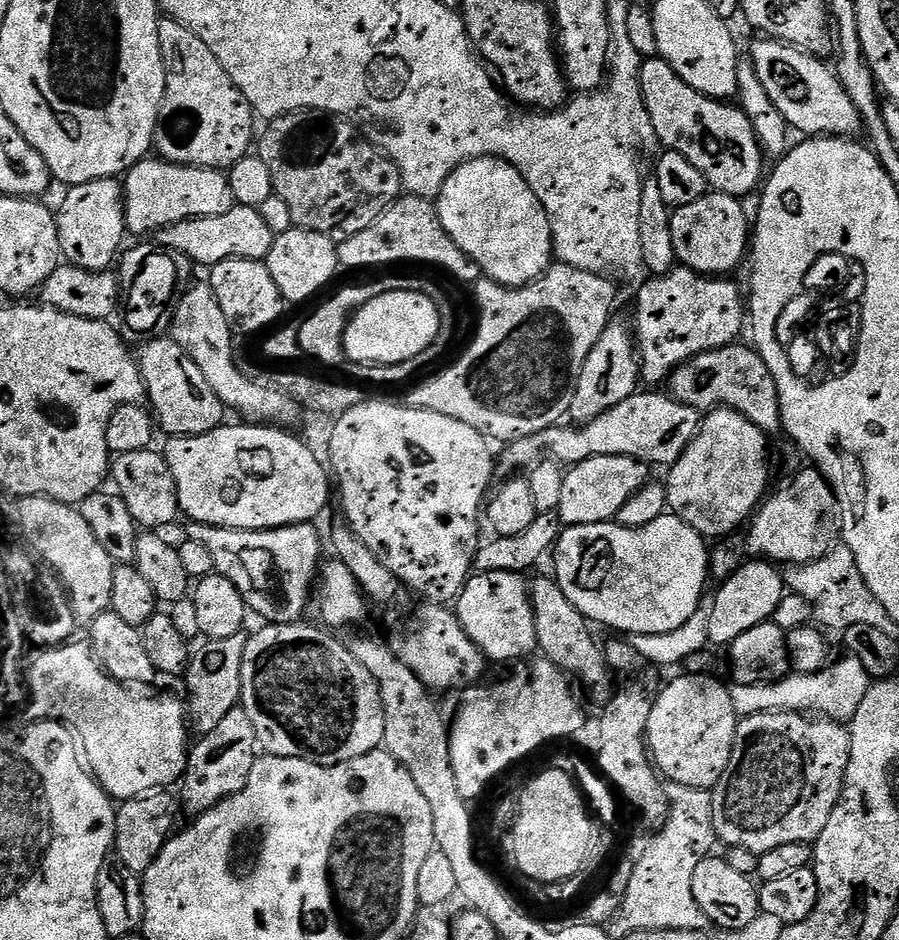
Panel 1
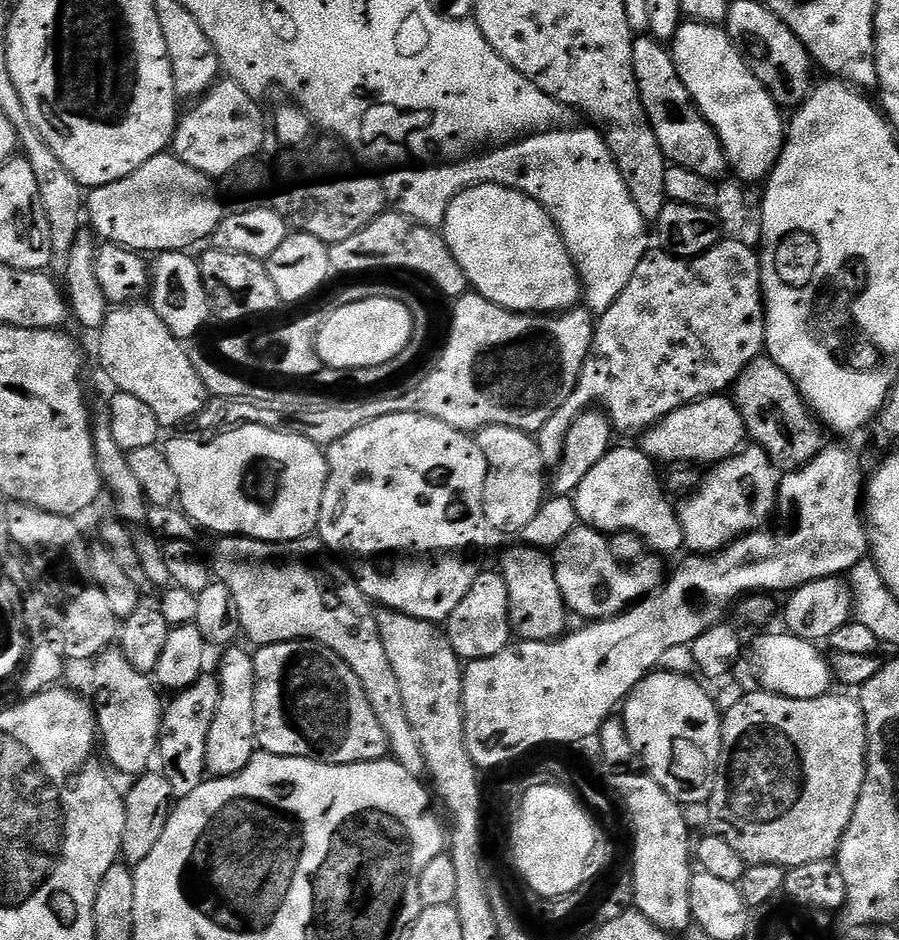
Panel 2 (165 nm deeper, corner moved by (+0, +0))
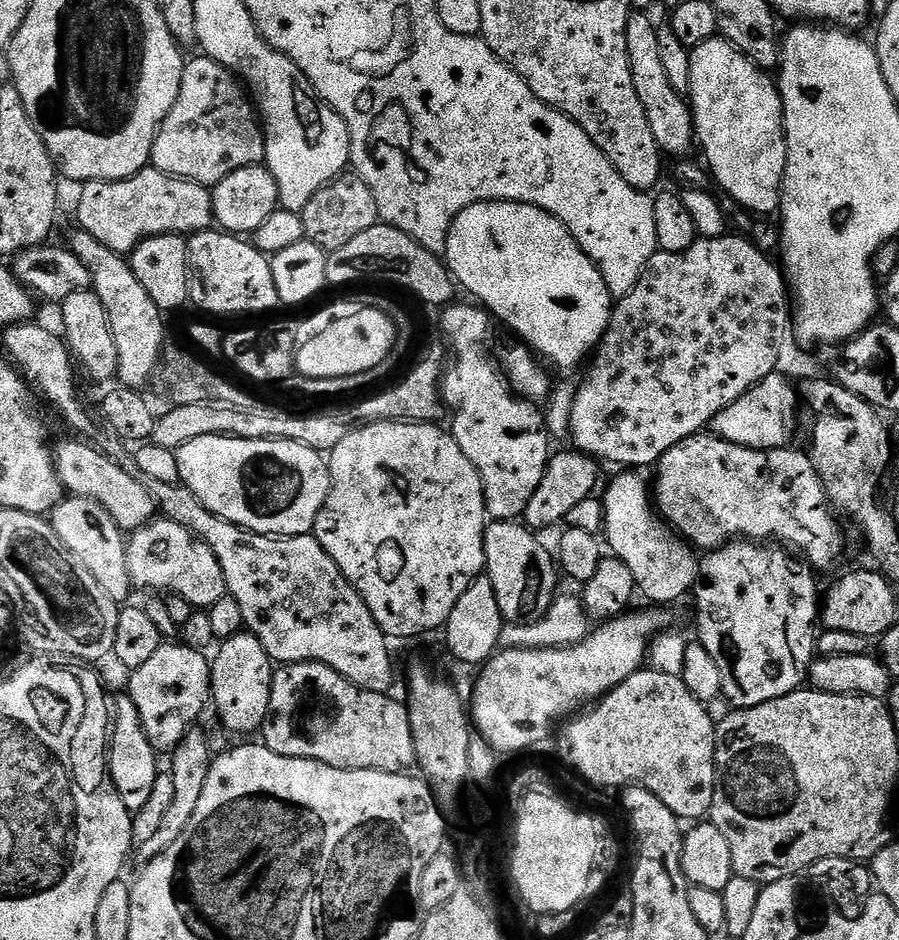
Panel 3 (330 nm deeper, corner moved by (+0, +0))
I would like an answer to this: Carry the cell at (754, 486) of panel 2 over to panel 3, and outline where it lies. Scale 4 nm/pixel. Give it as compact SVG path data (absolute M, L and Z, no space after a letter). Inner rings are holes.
M741 538L723 548L705 551L698 560L698 583L694 589L698 642L718 666L723 699L728 699L733 709L762 706L762 702L797 691L803 685L800 683L808 680L808 669L817 655L817 573L791 551L772 547L780 546L761 546Z

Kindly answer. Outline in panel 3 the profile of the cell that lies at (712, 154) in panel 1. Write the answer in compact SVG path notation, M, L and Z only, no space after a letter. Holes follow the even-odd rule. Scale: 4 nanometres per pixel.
M644 10L633 11L626 26L626 50L630 58L630 74L634 78L634 90L638 90L638 102L646 110L646 122L650 122L650 134L658 142L661 153L684 158L696 140L696 126L689 101L670 86L666 70L662 66L662 46L658 42L658 24Z

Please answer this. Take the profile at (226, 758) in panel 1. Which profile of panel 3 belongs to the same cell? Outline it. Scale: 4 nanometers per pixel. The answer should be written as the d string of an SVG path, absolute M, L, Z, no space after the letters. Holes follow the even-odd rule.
M247 630L223 641L219 647L215 649L216 657L213 655L210 660L214 669L211 707L216 707L216 712L224 723L222 728L225 733L237 732L244 736L240 738L251 737L248 736L251 732L259 733L268 721L274 661L268 657L266 650L262 650L262 642L258 642L258 638L254 638Z

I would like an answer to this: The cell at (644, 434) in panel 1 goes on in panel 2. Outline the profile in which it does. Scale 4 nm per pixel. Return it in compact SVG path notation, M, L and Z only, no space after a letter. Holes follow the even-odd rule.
M721 394L719 396L707 396L694 401L693 404L682 406L674 414L668 414L662 422L658 422L654 427L646 429L639 437L639 440L638 447L640 451L646 453L648 457L661 465L684 464L680 466L692 466L688 464L704 464L703 466L711 466L720 464L723 460L730 458L735 452L745 447L746 427L743 415L739 406L736 405L735 399L731 395Z

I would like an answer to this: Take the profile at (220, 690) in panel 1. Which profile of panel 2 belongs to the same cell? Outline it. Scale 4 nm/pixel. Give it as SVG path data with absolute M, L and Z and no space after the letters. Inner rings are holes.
M205 674L171 699L167 701L160 727L158 768L170 782L173 797L183 798L194 794L206 779L206 738L210 738L210 725L214 723L214 714L218 710L220 681L215 675Z

